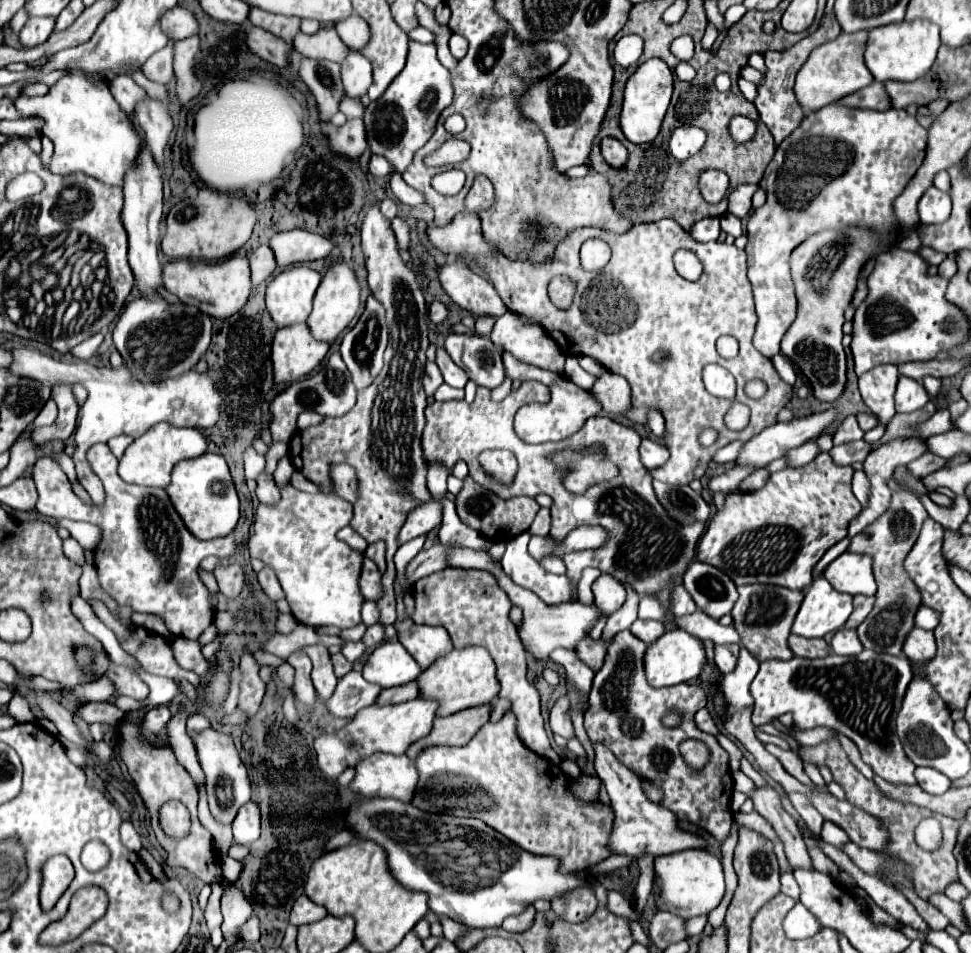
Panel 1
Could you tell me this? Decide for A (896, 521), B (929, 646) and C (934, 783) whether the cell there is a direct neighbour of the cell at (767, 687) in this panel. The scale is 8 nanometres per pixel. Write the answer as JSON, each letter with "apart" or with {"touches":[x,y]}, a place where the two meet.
{"A":{"touches":[883,652]},"B":{"touches":[909,660]},"C":{"touches":[914,775]}}

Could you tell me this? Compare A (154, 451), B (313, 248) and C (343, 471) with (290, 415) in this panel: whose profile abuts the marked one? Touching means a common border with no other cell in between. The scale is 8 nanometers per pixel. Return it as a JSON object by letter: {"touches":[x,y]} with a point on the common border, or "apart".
{"A":"apart","B":"apart","C":"apart"}

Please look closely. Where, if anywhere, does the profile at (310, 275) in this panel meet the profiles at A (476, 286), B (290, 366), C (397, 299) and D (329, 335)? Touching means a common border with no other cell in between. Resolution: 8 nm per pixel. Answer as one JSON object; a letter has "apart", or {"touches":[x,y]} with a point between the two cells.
{"A":"apart","B":{"touches":[291,325]},"C":"apart","D":{"touches":[313,298]}}

